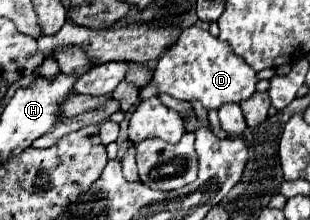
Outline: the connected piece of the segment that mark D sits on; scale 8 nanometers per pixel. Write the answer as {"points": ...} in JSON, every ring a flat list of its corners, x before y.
{"points":[[193,26,185,28,179,42,159,58,153,84,141,88,139,96,149,98,165,92,177,100,199,100,207,110,219,110,221,104,251,98,257,82,257,72,243,58,239,58,229,44,223,44,207,30]]}

